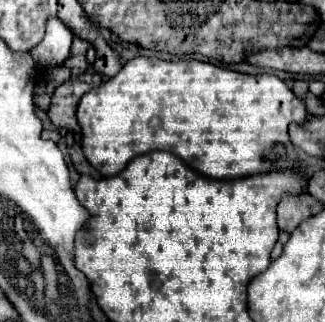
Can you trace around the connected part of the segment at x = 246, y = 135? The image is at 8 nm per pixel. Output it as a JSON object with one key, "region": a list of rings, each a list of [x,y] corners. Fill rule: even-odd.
{"region":[[[134,58],[130,62],[124,64],[124,68],[114,76],[114,78],[108,78],[106,82],[102,82],[98,88],[86,92],[78,104],[78,110],[76,110],[76,118],[78,118],[78,124],[82,128],[82,150],[84,150],[84,156],[88,158],[88,162],[102,174],[102,176],[114,176],[118,174],[122,168],[126,168],[126,164],[140,156],[140,154],[148,154],[148,152],[154,152],[154,150],[164,150],[164,152],[170,152],[178,158],[182,158],[182,162],[196,170],[198,174],[202,176],[210,176],[210,178],[216,178],[216,180],[228,180],[228,178],[242,178],[242,176],[250,176],[250,174],[258,174],[258,172],[268,172],[268,170],[274,170],[274,168],[292,168],[298,164],[296,160],[296,152],[294,152],[294,146],[290,142],[290,136],[288,136],[288,126],[292,122],[296,124],[304,124],[308,120],[308,110],[304,106],[304,102],[274,74],[258,74],[258,76],[250,76],[250,74],[240,74],[240,72],[232,72],[232,70],[226,70],[226,68],[218,68],[214,64],[208,64],[208,62],[198,62],[198,60],[160,60],[160,58]],[[158,118],[158,126],[150,126],[150,120]]]}

